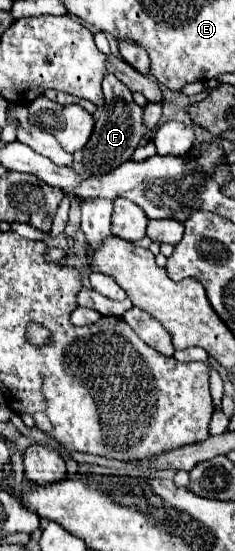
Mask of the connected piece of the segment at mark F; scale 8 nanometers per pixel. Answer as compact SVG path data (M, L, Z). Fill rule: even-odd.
M110 73L104 77L102 89L104 89L106 105L102 107L102 113L96 119L92 137L88 139L88 145L84 145L84 149L82 149L82 153L84 153L82 165L94 177L102 177L104 173L110 173L114 167L120 167L122 163L126 163L128 159L132 159L134 149L138 147L140 139L146 133L144 113L142 113L144 109L134 103L130 89L120 79L116 79Z

